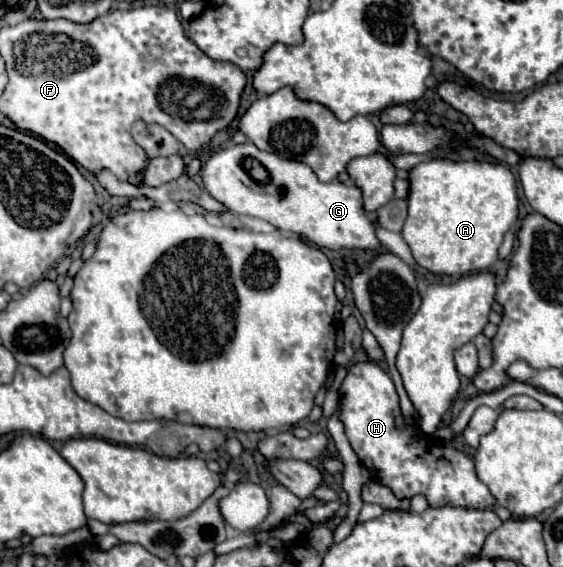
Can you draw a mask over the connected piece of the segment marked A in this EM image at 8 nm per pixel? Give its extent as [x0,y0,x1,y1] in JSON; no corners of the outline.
[402,158,518,276]

